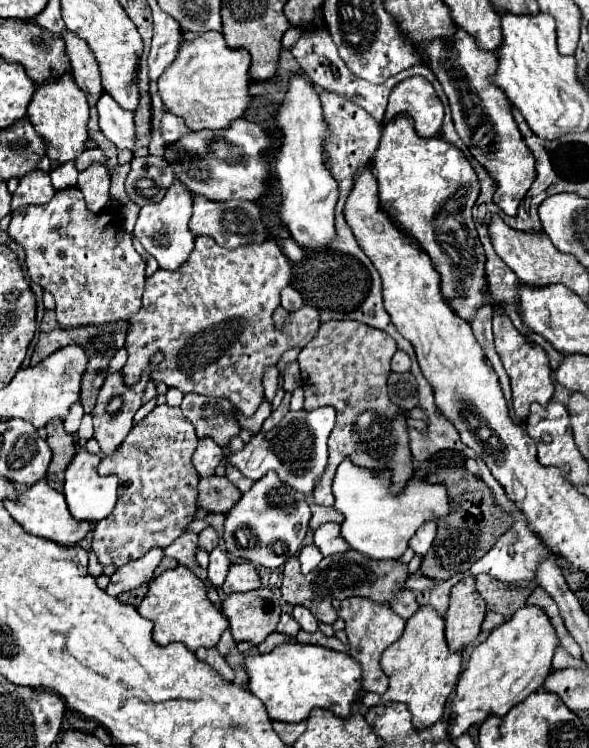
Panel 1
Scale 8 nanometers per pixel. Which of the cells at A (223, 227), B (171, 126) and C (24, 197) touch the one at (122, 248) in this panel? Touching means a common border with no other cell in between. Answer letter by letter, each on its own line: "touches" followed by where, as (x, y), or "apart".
A: apart
B: apart
C: touches (36, 204)

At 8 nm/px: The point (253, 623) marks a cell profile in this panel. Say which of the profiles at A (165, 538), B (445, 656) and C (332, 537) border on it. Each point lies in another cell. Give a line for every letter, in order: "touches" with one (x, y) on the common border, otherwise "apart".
A: apart
B: apart
C: apart

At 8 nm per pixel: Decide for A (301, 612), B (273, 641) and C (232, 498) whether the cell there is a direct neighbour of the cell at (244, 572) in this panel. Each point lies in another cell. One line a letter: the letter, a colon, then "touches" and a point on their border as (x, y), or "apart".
A: apart
B: apart
C: apart

